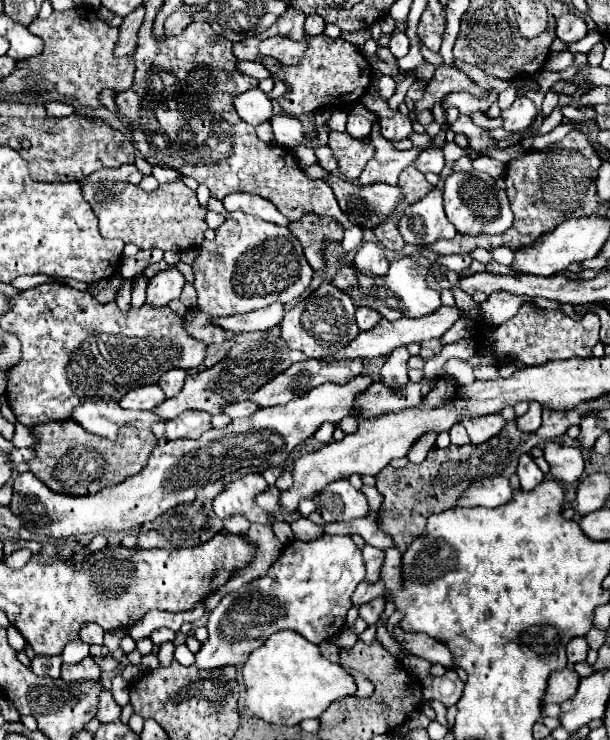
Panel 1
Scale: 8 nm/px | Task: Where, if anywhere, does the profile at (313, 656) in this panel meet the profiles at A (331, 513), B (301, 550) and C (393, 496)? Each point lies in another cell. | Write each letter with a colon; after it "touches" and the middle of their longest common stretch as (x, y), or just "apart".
A: apart
B: touches (275, 633)
C: apart

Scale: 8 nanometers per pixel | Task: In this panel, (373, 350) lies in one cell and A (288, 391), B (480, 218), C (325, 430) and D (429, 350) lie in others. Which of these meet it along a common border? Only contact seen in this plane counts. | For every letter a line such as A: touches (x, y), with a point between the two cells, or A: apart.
A: touches (343, 359)
B: apart
C: apart
D: touches (429, 339)

